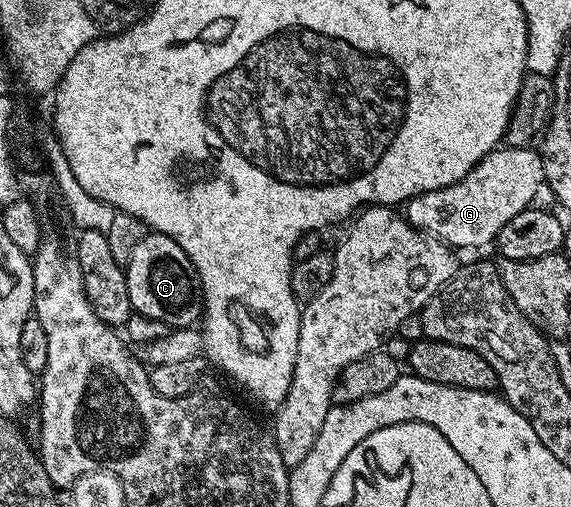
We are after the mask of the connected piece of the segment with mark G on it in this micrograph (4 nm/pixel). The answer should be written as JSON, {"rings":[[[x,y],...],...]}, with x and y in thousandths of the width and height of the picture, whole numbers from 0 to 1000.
{"rings":[[[877,286],[869,296],[858,300],[823,341],[795,365],[748,377],[737,385],[727,385],[711,402],[711,430],[720,448],[743,458],[744,464],[769,471],[774,479],[783,479],[793,491],[806,487],[848,487],[867,481],[869,464],[893,436],[893,428],[907,428],[921,410],[933,406],[939,383],[946,369],[954,367],[953,351],[953,308],[944,296],[932,290],[893,290]]]}

